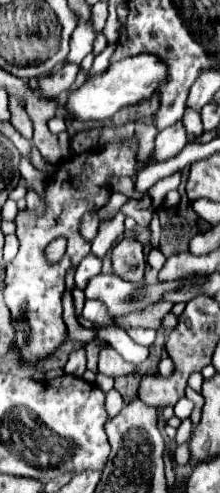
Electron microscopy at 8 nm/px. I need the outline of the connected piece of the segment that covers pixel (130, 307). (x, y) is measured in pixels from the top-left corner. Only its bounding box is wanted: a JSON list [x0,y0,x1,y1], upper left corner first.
[85,273,203,317]

